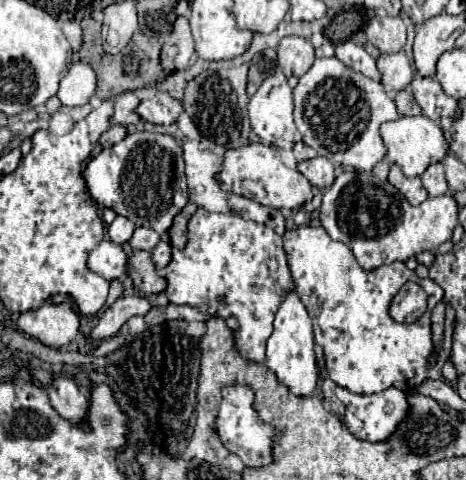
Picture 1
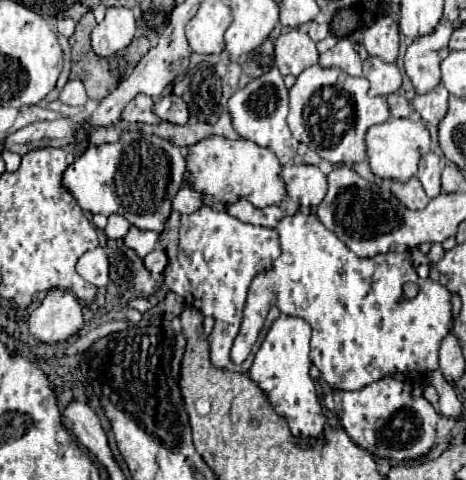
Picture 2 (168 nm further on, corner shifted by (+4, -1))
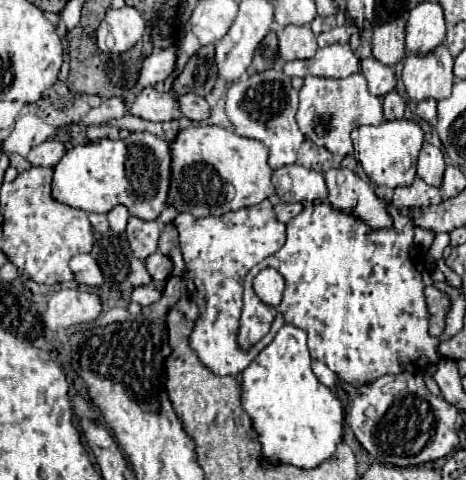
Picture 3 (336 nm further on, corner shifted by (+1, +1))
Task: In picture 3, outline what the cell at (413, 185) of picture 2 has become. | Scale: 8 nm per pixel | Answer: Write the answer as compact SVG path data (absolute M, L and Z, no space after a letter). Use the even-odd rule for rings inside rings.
M417 177L411 185L407 187L397 187L393 193L391 203L397 209L409 209L409 207L427 207L427 205L437 205L441 203L441 195L437 187L427 185L421 177Z

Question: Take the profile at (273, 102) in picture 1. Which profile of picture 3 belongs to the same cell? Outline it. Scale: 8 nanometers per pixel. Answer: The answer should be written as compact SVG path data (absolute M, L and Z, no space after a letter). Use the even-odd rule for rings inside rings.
M279 67L255 73L247 79L239 79L227 89L225 113L235 127L235 133L265 143L271 153L269 155L271 169L279 169L283 165L297 161L297 151L305 137L295 123L295 111L297 111L297 91L291 87L291 79Z

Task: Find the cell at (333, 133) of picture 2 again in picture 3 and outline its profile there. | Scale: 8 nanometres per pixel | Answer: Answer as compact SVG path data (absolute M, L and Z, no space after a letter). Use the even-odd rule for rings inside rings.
M361 73L349 75L345 79L329 79L329 77L305 77L305 83L299 91L299 109L297 109L297 125L301 133L311 139L315 145L329 149L333 155L353 155L351 131L361 125L379 125L385 121L383 103L379 97L367 91L367 79Z

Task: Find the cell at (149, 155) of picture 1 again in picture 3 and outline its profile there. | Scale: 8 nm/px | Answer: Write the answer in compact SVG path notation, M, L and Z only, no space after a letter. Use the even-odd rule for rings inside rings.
M131 133L125 139L99 139L69 149L55 165L53 173L53 197L59 203L83 209L87 213L109 213L117 205L125 205L131 215L153 221L167 209L167 191L171 183L171 145L151 133Z

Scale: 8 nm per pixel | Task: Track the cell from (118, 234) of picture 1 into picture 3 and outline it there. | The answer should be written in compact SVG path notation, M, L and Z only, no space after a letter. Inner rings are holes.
M117 205L117 207L113 207L109 213L107 213L107 217L109 217L109 225L111 225L111 229L115 231L115 233L121 233L121 231L125 231L125 227L127 227L127 221L129 221L129 211L123 207L123 205Z

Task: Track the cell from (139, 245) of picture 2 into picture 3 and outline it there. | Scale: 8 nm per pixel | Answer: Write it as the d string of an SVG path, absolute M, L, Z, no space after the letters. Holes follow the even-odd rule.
M131 217L127 223L127 239L133 255L145 261L151 253L155 253L159 233L161 233L161 227L157 221L141 221Z

